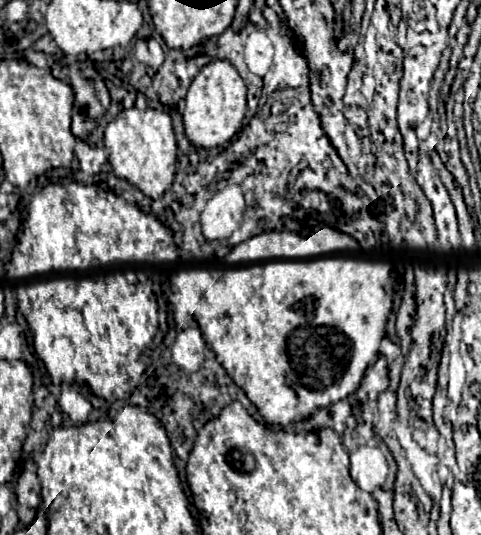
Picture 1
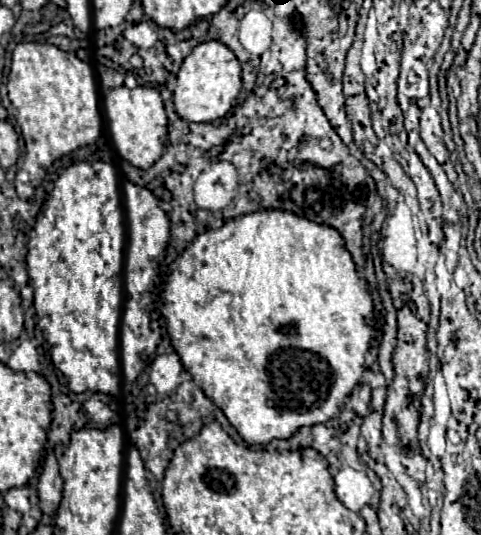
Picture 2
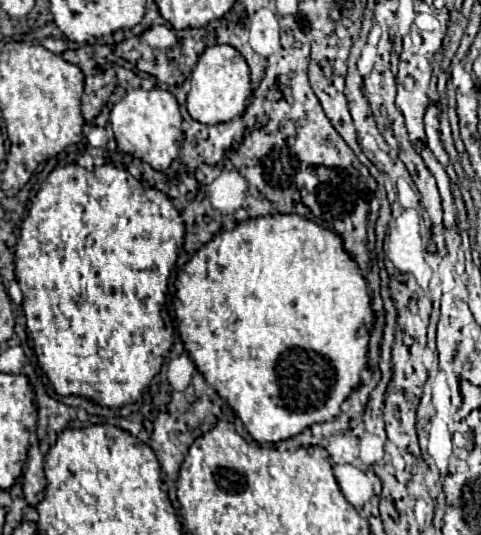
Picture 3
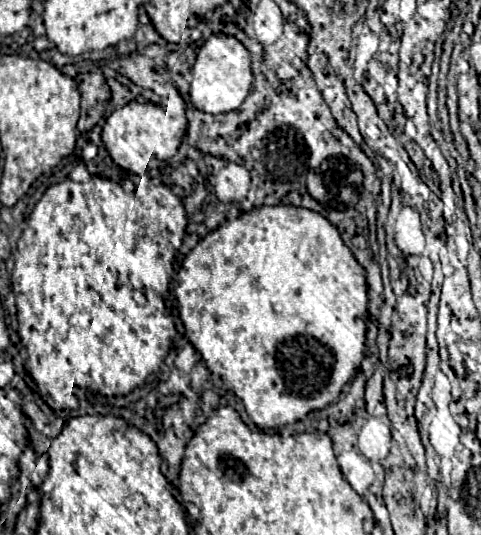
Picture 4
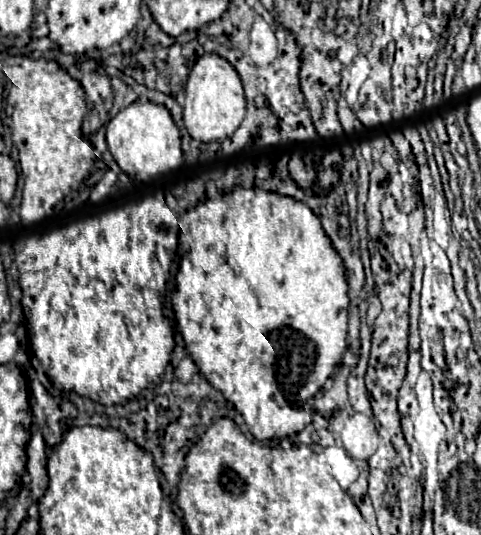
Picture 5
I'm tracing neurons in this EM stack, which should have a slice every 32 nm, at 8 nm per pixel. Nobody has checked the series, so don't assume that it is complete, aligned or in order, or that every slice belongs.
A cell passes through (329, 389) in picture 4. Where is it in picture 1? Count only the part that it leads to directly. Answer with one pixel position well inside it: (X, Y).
(295, 302)

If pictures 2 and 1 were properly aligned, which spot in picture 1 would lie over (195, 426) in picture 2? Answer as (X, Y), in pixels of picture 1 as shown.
(217, 405)

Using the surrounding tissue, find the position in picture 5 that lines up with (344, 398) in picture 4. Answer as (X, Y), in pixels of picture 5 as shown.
(329, 392)

